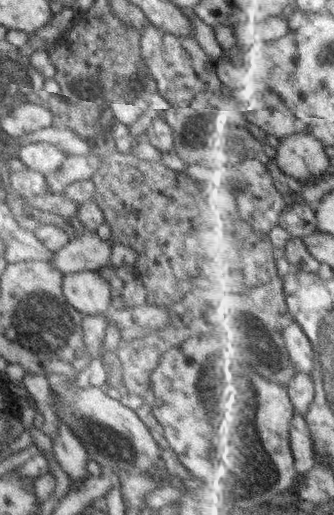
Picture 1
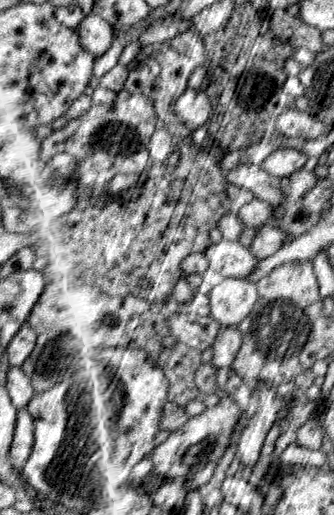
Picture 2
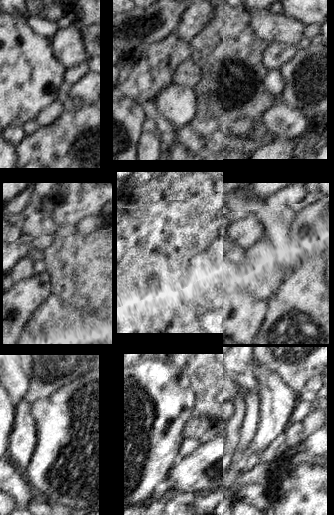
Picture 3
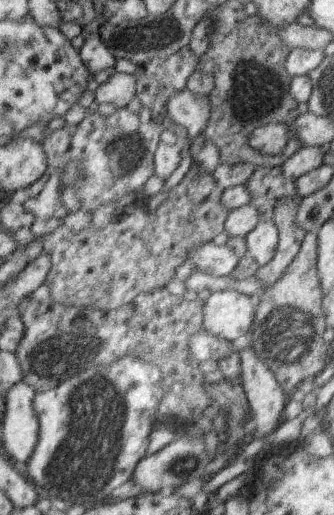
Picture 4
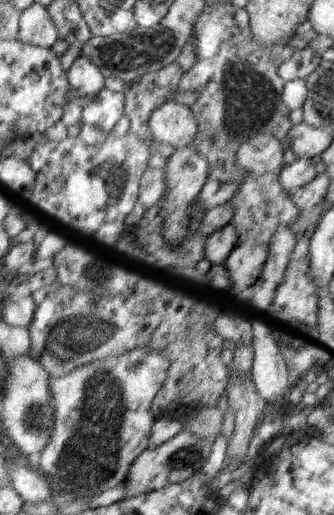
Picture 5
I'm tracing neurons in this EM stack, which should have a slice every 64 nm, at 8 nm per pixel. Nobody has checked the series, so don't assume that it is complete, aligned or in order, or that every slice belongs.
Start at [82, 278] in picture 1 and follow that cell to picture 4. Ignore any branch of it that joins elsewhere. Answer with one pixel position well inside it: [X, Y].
[227, 314]

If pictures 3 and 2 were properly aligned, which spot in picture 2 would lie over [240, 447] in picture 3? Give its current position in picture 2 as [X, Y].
[230, 443]

